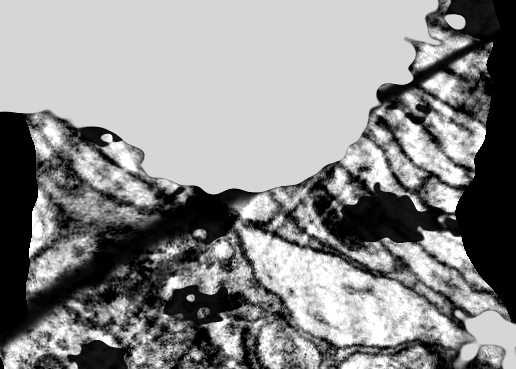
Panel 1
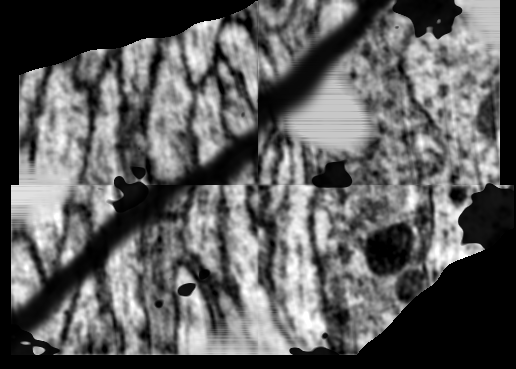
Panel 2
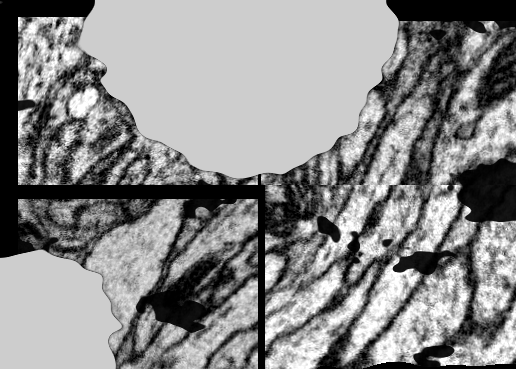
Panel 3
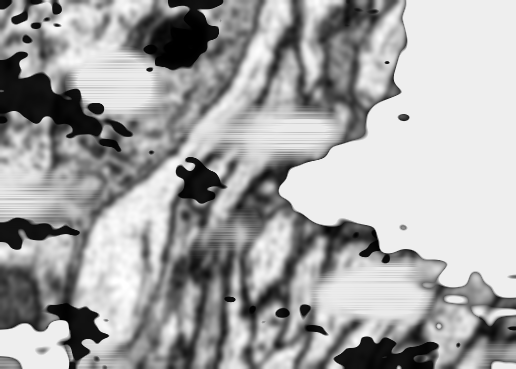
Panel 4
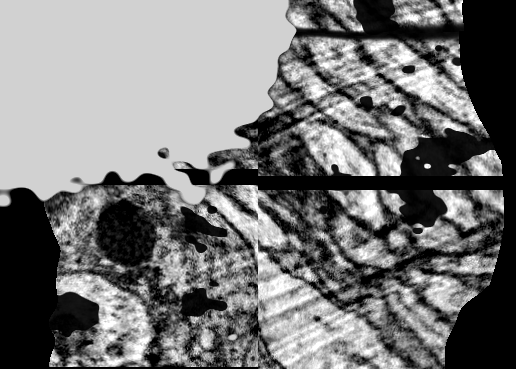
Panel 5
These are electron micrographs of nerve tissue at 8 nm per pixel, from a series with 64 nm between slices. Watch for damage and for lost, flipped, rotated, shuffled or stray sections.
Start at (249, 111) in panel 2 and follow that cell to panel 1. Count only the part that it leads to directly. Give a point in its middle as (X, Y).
(412, 176)

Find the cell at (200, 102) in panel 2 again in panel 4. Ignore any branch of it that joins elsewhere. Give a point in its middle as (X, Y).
(302, 294)

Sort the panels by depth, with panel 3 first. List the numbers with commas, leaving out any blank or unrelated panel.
3, 1, 5, 4, 2

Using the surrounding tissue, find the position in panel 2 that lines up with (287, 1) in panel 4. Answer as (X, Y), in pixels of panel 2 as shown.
(305, 340)

